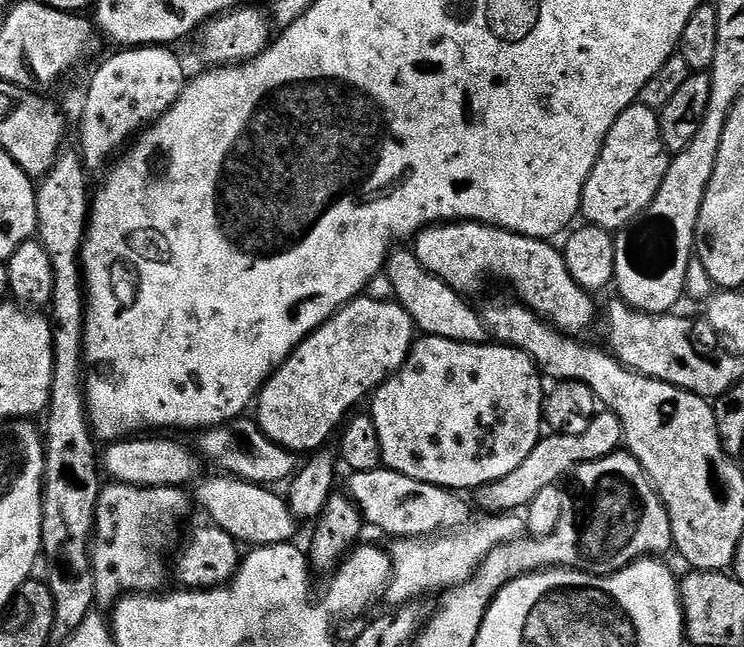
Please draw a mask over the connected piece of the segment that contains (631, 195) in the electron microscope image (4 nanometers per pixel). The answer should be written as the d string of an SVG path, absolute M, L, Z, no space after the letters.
M639 102L632 104L620 115L618 122L614 122L610 134L606 134L606 142L600 148L598 162L594 170L590 170L586 186L582 190L580 216L587 223L609 230L619 230L634 223L648 209L650 202L654 202L654 194L658 194L658 186L662 186L662 178L666 178L669 159L670 153L665 148L660 133L657 109L647 108L645 104Z

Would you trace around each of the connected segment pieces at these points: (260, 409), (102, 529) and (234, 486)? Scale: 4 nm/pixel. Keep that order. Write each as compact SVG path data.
M357 298L345 304L269 376L254 404L256 423L271 440L293 454L323 449L332 431L334 436L345 423L351 408L363 396L371 397L404 365L414 343L412 332L410 314L392 300Z
M108 482L100 489L100 497L98 498L98 506L96 507L96 532L92 535L92 569L94 570L94 590L96 591L97 605L107 606L115 605L116 601L122 596L130 596L133 594L156 594L161 591L160 588L167 580L170 580L170 560L164 555L167 554L176 535L179 534L179 524L188 516L188 500L190 504L190 496L184 488L139 488L138 486L130 486L129 484L117 484Z
M205 475L195 485L194 500L204 507L204 512L208 515L205 517L222 530L226 530L226 534L233 536L237 544L265 548L275 544L290 544L297 539L295 536L298 521L281 493L279 496L271 487L249 484L246 480L237 480L235 476L215 475Z

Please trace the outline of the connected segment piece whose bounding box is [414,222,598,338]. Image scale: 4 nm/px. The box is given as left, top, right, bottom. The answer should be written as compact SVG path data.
M444 222L439 226L425 228L414 237L414 251L418 262L430 274L461 294L475 286L479 280L493 276L496 280L508 280L515 299L525 308L536 313L541 320L551 324L562 333L579 337L592 323L597 323L598 308L593 297L570 278L566 270L563 251L555 243L518 236L505 228L475 222Z

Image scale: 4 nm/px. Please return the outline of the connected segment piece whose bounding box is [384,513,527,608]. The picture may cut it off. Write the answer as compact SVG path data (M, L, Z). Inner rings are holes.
M517 513L484 516L479 524L473 523L458 531L435 537L403 537L395 539L388 553L392 562L392 577L385 588L384 600L392 608L413 603L422 594L432 590L449 589L465 584L481 562L498 545L523 539L527 533L524 516ZM476 524L476 525L475 525Z

